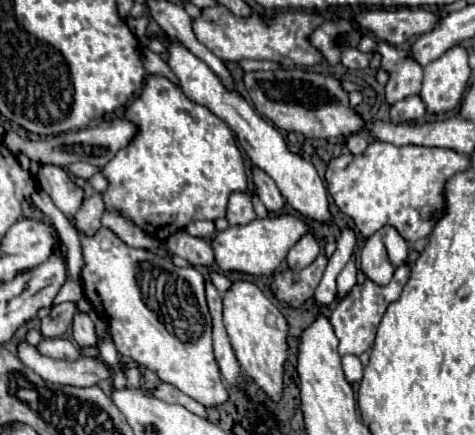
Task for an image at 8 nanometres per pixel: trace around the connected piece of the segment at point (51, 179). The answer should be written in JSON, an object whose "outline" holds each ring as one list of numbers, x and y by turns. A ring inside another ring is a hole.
{"outline":[[42,166,40,174,36,176,40,188,44,188,46,194,50,194,52,202,70,218,76,214,76,210,82,204,84,192,78,188,64,168,60,166]]}

